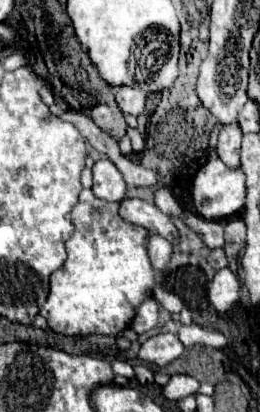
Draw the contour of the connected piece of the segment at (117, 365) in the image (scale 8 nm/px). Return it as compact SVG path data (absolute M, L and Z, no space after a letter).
M114 359L114 361L110 361L110 365L112 365L112 371L114 371L116 375L128 377L128 379L132 379L132 377L134 377L134 369L132 369L132 365L130 365L128 361L122 361L122 359Z

